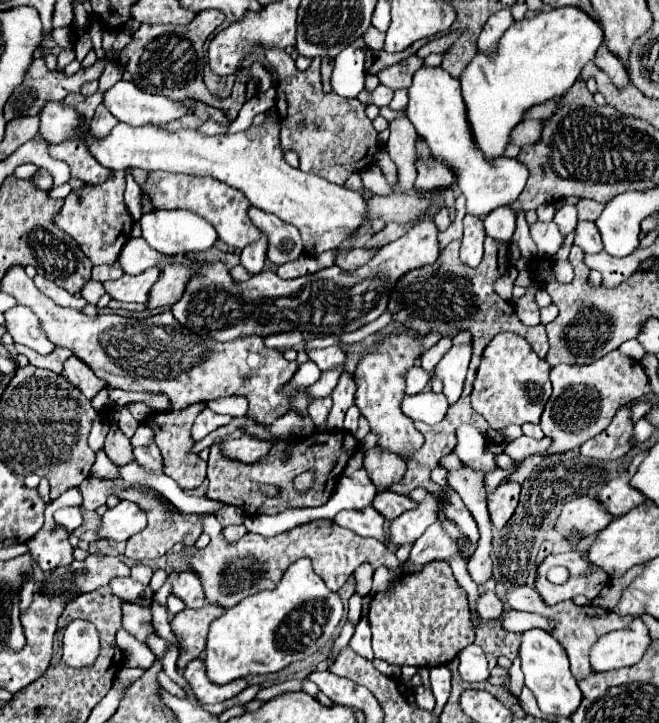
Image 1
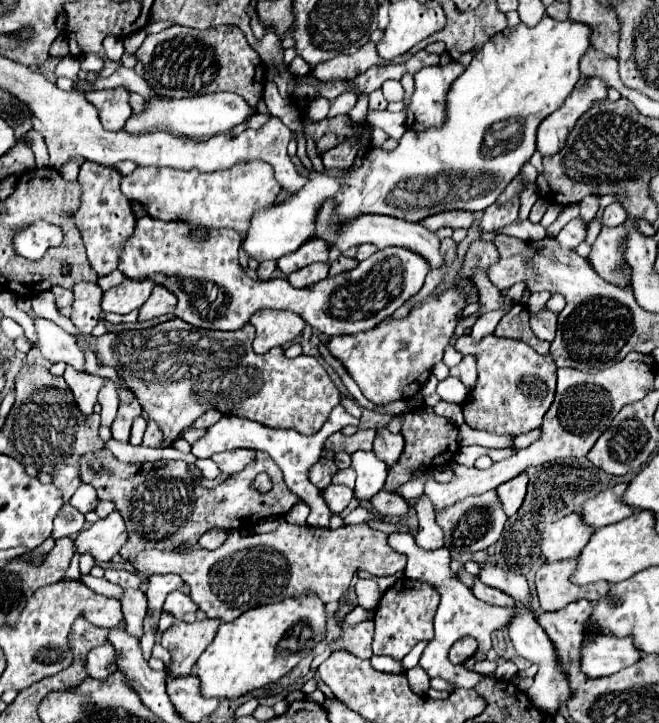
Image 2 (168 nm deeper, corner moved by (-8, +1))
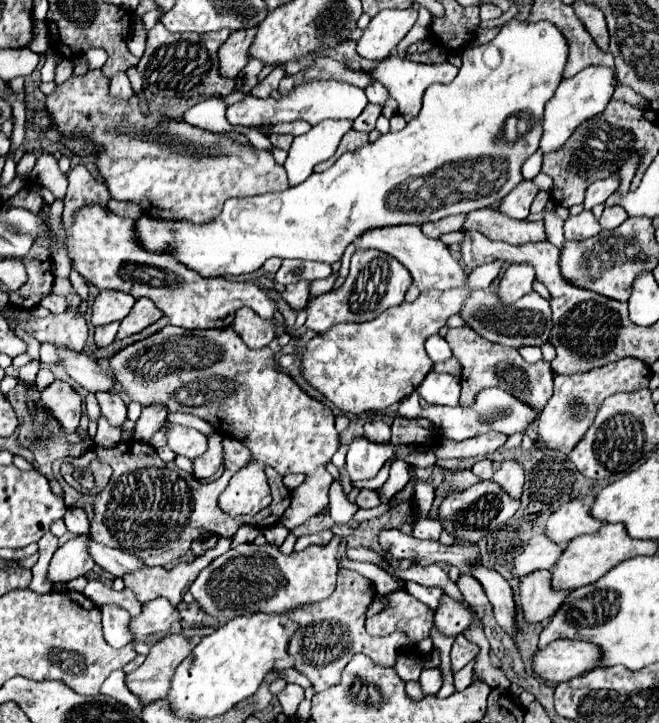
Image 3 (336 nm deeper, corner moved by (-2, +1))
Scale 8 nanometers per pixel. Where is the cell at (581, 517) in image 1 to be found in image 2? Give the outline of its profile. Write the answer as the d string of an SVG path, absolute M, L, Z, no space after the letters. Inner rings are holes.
M573 512L545 526L541 536L541 556L547 562L577 558L593 532L595 530L587 528L587 524L579 520L579 514Z

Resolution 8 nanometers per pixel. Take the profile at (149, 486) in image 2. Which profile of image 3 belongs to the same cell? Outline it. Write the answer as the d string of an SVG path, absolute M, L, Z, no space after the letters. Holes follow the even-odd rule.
M223 438L225 448L225 472L221 478L203 484L193 478L193 474L179 470L175 462L165 462L157 456L155 448L143 442L119 442L113 448L93 446L97 458L113 468L109 484L99 494L81 494L69 488L65 480L61 482L65 490L65 504L69 508L83 508L89 516L91 538L109 548L121 548L141 556L149 566L167 566L187 554L189 544L201 536L201 532L213 532L217 536L233 536L239 526L251 524L257 528L267 528L277 524L283 512L289 508L291 492L285 488L283 478L273 470L265 468L269 476L269 486L273 492L273 502L257 514L231 516L217 506L219 494L227 488L231 476L251 462L251 452L239 440Z

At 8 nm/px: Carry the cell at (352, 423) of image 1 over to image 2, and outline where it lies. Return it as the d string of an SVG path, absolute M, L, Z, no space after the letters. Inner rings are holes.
M338 405L330 413L327 421L321 428L321 432L317 432L315 436L303 436L295 430L273 430L273 428L263 428L259 424L253 424L251 420L243 420L243 418L237 418L237 416L223 416L217 424L213 424L211 428L207 428L205 436L201 436L195 444L193 444L193 456L197 458L211 458L213 454L217 452L225 452L225 450L235 450L235 448L249 448L249 450L263 450L267 452L275 464L283 470L283 476L285 476L285 484L287 488L299 496L299 500L303 504L307 504L311 508L309 512L309 518L307 518L307 524L313 526L313 528L329 528L329 518L331 518L331 512L329 508L325 506L325 500L323 500L323 492L313 486L307 478L307 472L309 468L319 462L321 458L321 452L323 452L323 442L333 433L340 431L347 425L358 426L360 419L354 417L346 411L346 409Z

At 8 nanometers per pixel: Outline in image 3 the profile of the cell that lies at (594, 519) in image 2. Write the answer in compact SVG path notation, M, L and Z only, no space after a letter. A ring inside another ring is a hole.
M595 496L577 498L555 510L547 522L545 534L557 544L567 544L575 536L597 532L605 522L589 516L589 506L593 506L593 500Z

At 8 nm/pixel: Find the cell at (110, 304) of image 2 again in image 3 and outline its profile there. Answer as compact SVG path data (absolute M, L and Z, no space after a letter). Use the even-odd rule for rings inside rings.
M99 292L91 306L91 324L103 326L115 320L123 320L131 312L133 304L133 296L125 292Z

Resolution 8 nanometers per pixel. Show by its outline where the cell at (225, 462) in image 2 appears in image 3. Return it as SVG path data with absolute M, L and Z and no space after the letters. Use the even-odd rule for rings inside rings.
M217 432L209 434L209 448L203 456L193 460L193 468L195 468L195 478L205 480L211 478L219 468L223 466L223 444L221 444L221 436Z

